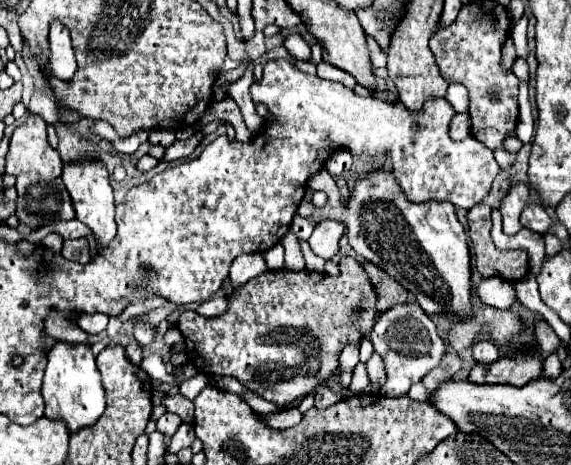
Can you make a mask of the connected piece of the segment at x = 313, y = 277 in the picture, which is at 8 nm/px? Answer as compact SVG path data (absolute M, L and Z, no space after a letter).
M341 256L339 276L317 274L309 270L263 272L233 292L225 314L205 318L187 310L179 316L177 328L185 338L185 354L197 372L207 376L233 376L255 396L285 406L329 378L335 370L339 352L351 342L361 342L371 332L377 318L377 292L371 278L355 258Z

